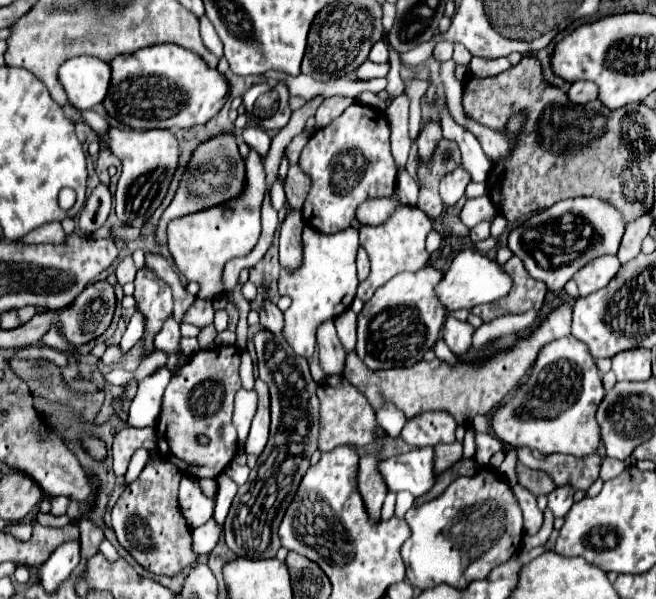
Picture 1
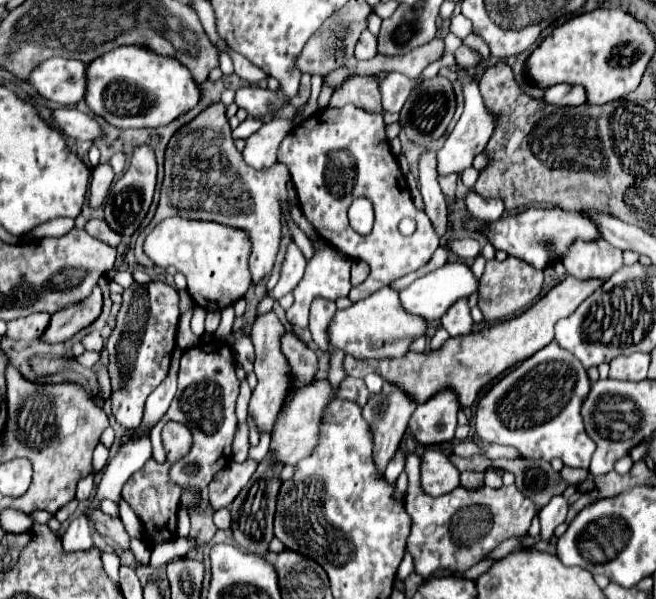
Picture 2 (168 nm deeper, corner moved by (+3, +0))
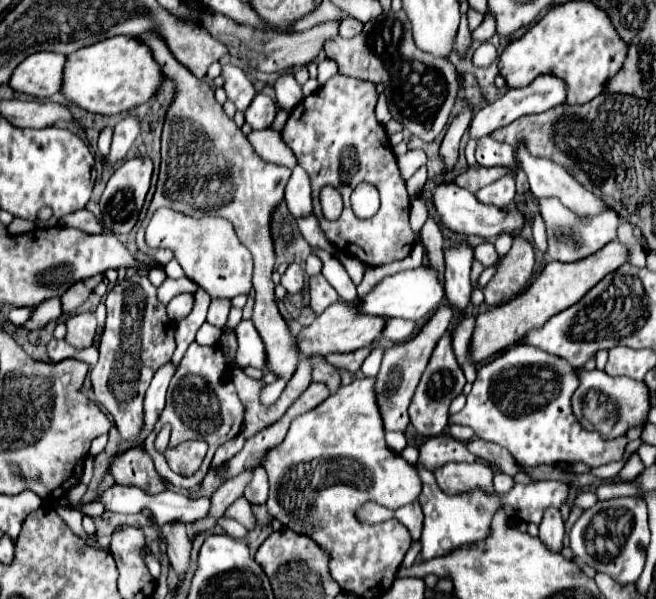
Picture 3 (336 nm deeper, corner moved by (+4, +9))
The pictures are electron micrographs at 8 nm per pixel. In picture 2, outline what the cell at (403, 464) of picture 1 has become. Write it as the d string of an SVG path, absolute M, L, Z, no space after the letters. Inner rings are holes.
M429 449L421 455L421 489L423 493L437 497L453 491L459 485L459 471L451 461L435 449Z

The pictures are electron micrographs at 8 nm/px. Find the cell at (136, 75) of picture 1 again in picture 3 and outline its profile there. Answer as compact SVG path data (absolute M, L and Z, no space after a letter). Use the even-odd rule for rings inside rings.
M116 36L96 42L92 46L84 46L70 54L64 64L60 92L66 100L74 102L86 112L114 116L120 112L130 112L138 104L148 102L162 82L164 76L148 46L144 46L138 38Z

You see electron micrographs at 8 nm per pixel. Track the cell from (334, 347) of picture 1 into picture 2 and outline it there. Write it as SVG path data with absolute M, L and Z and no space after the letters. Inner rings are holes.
M315 299L311 307L311 317L309 317L309 331L313 335L315 345L321 351L329 351L329 325L333 321L337 307L335 303L329 303L325 299Z

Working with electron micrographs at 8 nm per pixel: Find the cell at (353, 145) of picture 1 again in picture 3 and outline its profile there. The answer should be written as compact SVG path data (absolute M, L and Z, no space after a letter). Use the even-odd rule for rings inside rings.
M334 74L314 94L302 98L302 102L290 112L282 140L292 148L298 164L310 174L314 214L322 216L318 194L320 188L330 184L340 190L344 198L344 212L338 220L318 218L318 224L326 238L342 252L356 256L366 266L382 266L394 260L404 260L416 244L416 234L410 228L410 200L406 186L400 178L396 156L392 152L384 126L374 116L378 102L376 86L344 74ZM360 182L370 182L380 192L378 218L360 220L352 212L350 194Z

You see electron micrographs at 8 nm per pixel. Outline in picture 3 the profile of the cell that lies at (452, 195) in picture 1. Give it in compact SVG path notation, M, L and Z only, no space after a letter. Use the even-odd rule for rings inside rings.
M542 74L538 78L534 78L528 86L524 88L510 88L506 90L506 94L502 98L498 98L496 102L488 104L486 108L482 108L478 114L474 114L472 118L472 124L470 124L470 138L482 138L482 136L488 136L492 134L496 128L500 126L506 126L514 120L518 120L520 116L526 116L526 114L534 114L534 112L546 112L558 104L562 104L566 98L566 90L564 90L564 82L560 82L560 78L556 76L548 76L548 74Z

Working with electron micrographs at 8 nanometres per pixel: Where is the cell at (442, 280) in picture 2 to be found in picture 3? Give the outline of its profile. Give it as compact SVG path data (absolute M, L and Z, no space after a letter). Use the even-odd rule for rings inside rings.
M428 266L416 270L402 270L398 274L386 276L380 280L366 296L358 298L358 312L364 316L382 316L382 318L404 318L404 320L422 320L432 314L442 304L442 284L438 274Z

